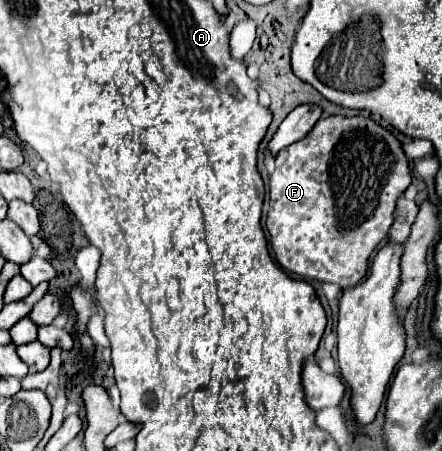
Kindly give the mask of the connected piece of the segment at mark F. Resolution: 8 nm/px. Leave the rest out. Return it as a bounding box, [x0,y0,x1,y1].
[266,116,410,288]

